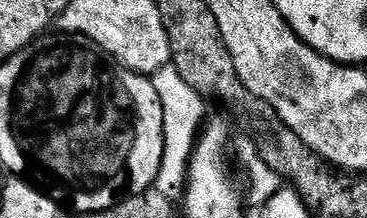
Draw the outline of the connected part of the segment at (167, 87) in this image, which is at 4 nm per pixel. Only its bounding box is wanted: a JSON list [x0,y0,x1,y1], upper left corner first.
[150,66,206,201]

